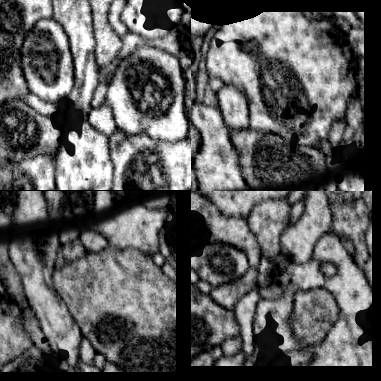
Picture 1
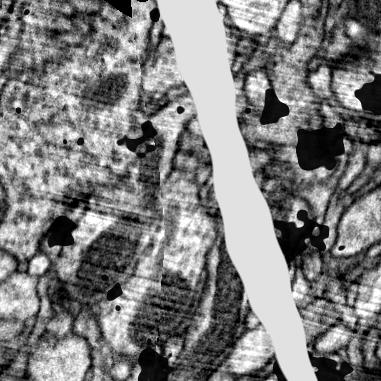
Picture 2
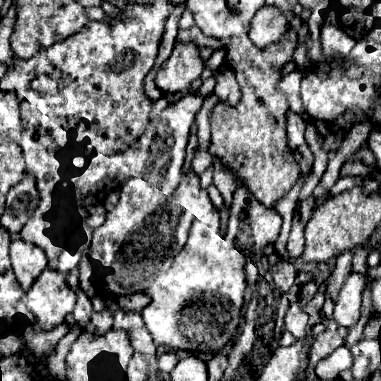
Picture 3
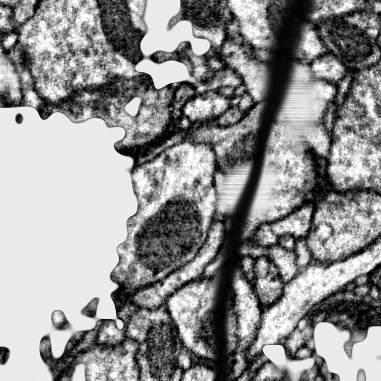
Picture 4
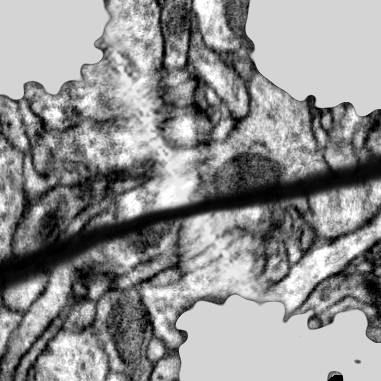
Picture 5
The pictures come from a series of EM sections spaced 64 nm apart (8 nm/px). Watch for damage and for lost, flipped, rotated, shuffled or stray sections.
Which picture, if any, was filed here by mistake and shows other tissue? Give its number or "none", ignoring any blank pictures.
1

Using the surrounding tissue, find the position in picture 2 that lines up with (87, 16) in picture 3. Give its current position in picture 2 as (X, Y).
(77, 44)

